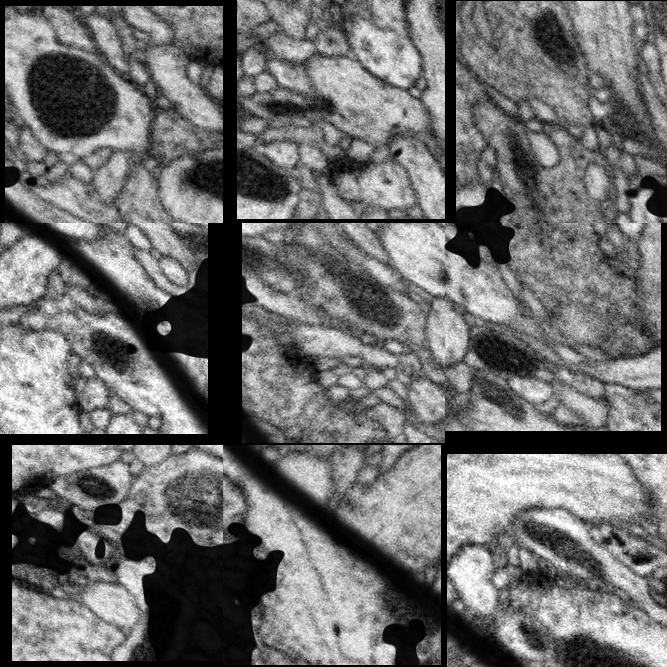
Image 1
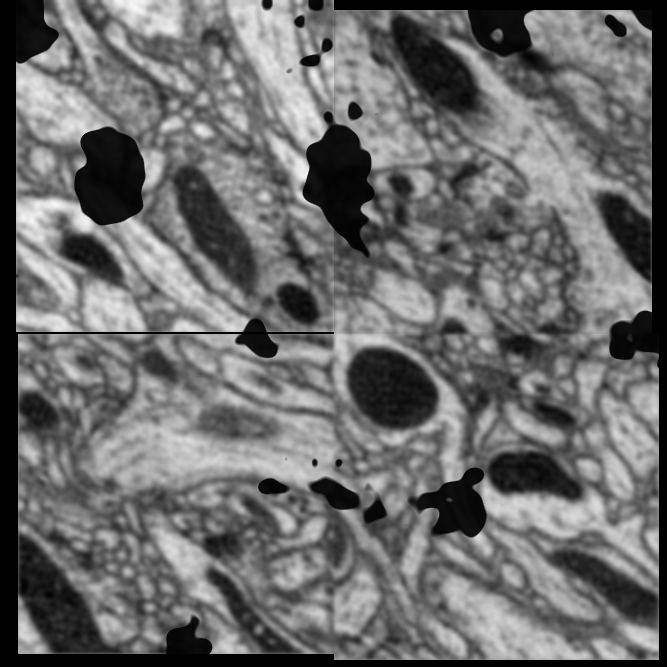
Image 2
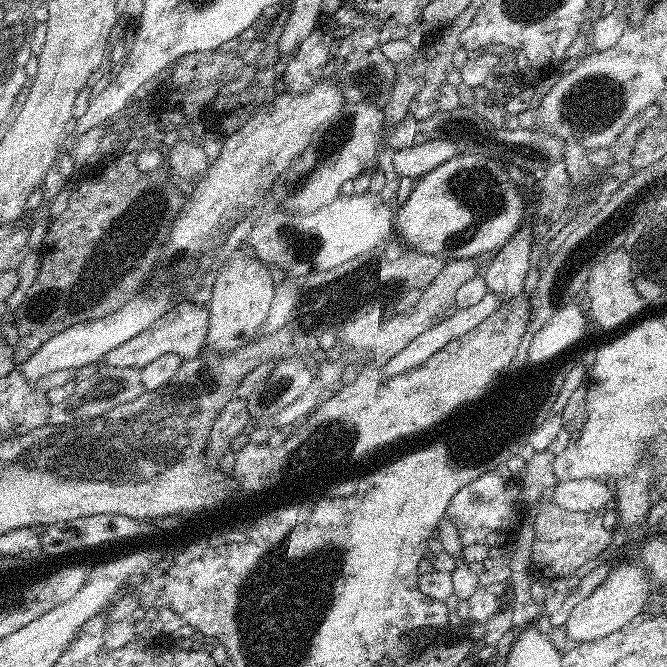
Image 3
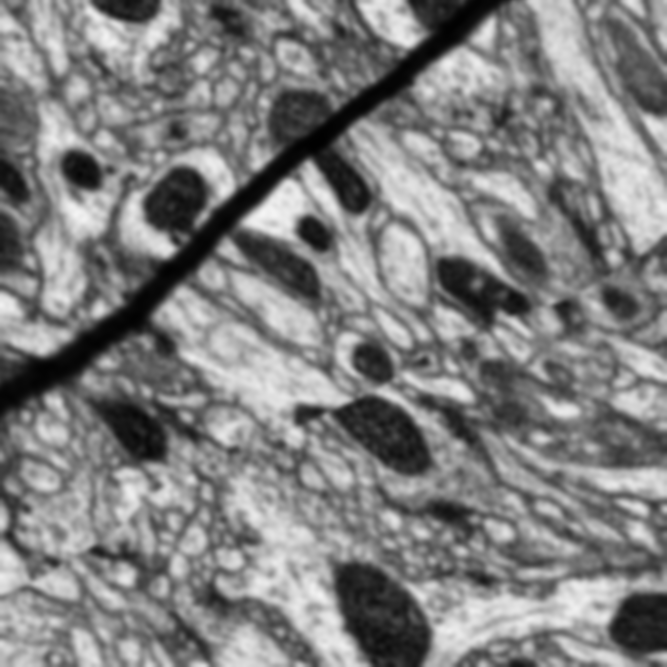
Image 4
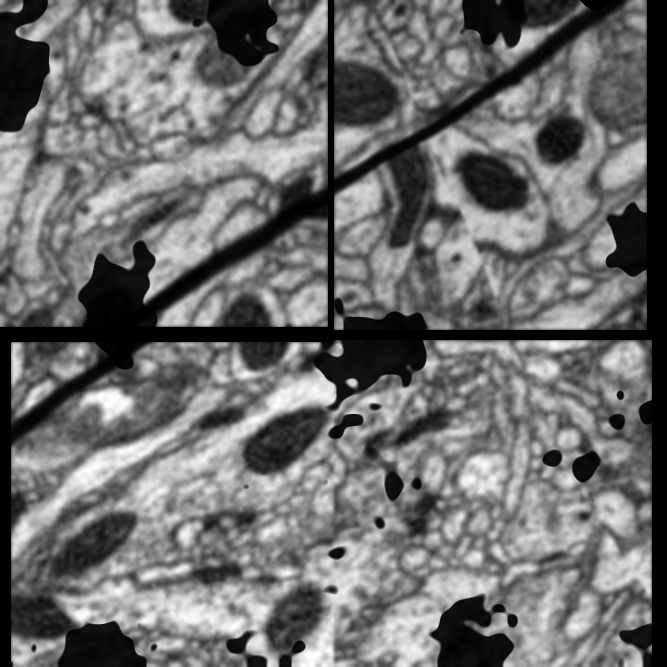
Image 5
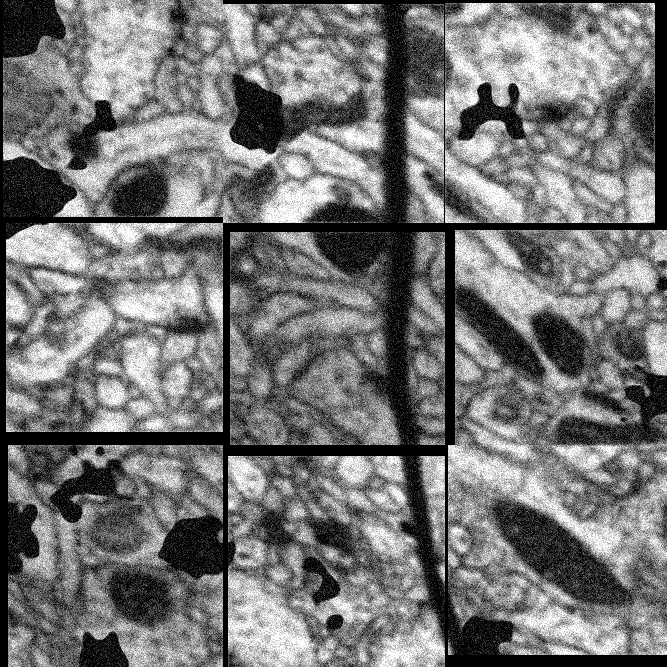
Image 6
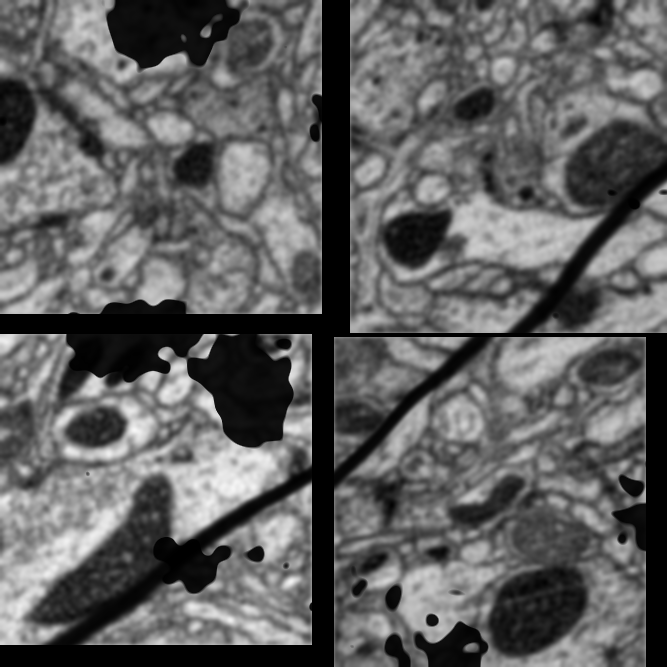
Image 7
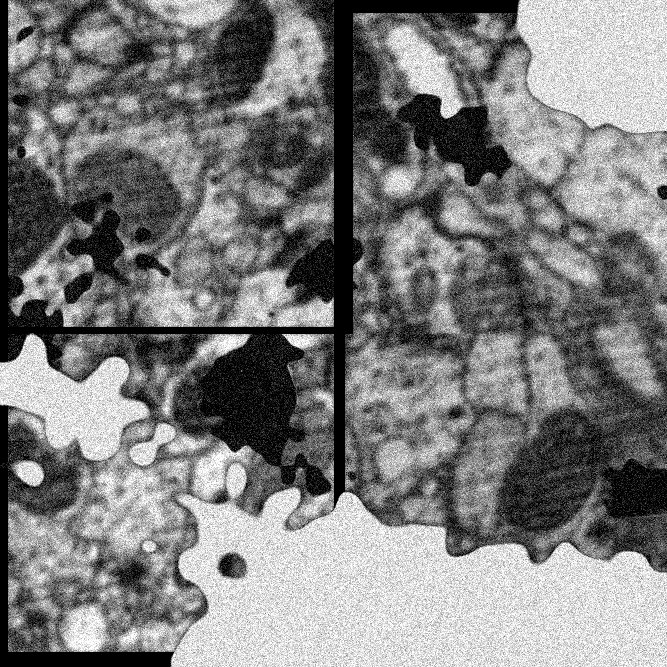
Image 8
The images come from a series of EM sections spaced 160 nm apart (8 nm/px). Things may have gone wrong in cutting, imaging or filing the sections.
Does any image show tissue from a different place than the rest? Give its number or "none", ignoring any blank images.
8

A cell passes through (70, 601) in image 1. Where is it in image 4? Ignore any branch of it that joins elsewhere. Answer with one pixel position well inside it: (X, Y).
(21, 631)

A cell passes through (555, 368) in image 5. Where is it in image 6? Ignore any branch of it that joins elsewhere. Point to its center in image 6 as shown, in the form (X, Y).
(141, 354)

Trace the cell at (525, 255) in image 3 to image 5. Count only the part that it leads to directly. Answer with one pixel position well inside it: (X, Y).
(459, 256)

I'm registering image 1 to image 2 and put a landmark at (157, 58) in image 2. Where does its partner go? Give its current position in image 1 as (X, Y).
(496, 73)

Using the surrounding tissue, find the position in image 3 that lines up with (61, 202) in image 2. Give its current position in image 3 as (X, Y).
(283, 212)

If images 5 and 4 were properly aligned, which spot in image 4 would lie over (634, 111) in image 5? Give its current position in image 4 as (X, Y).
(0, 137)

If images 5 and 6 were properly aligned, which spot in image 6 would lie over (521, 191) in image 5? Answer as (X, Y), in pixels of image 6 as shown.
(134, 196)

